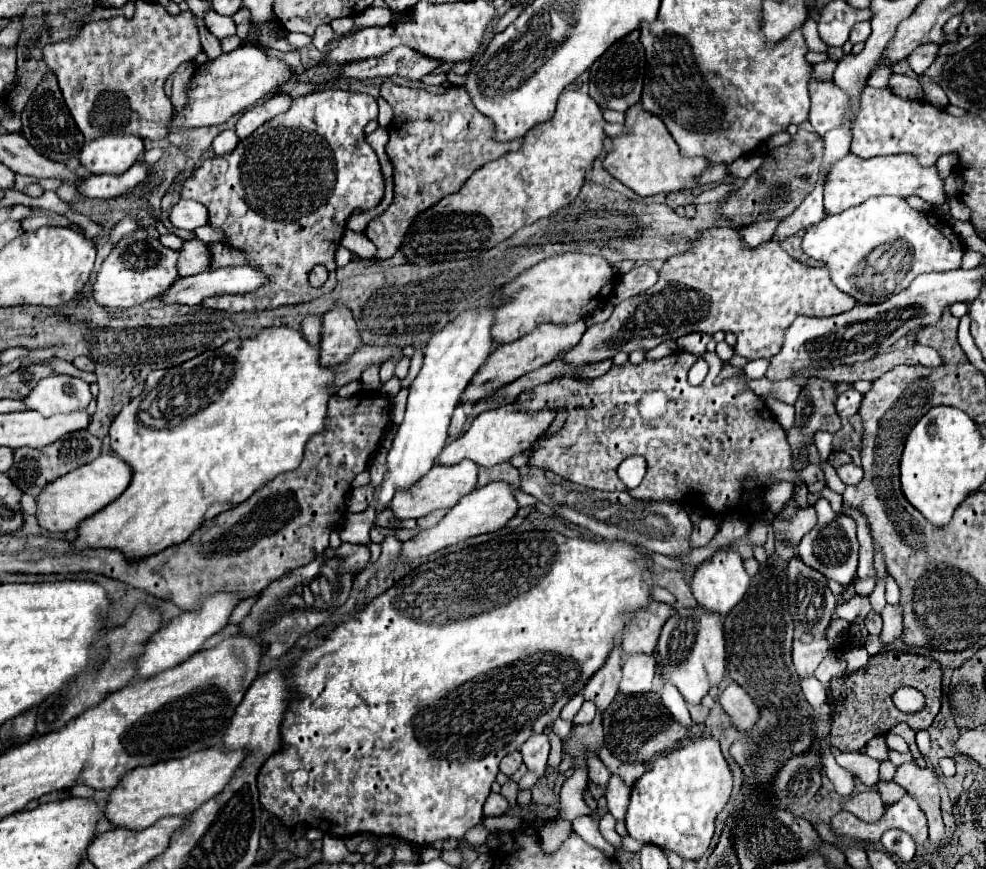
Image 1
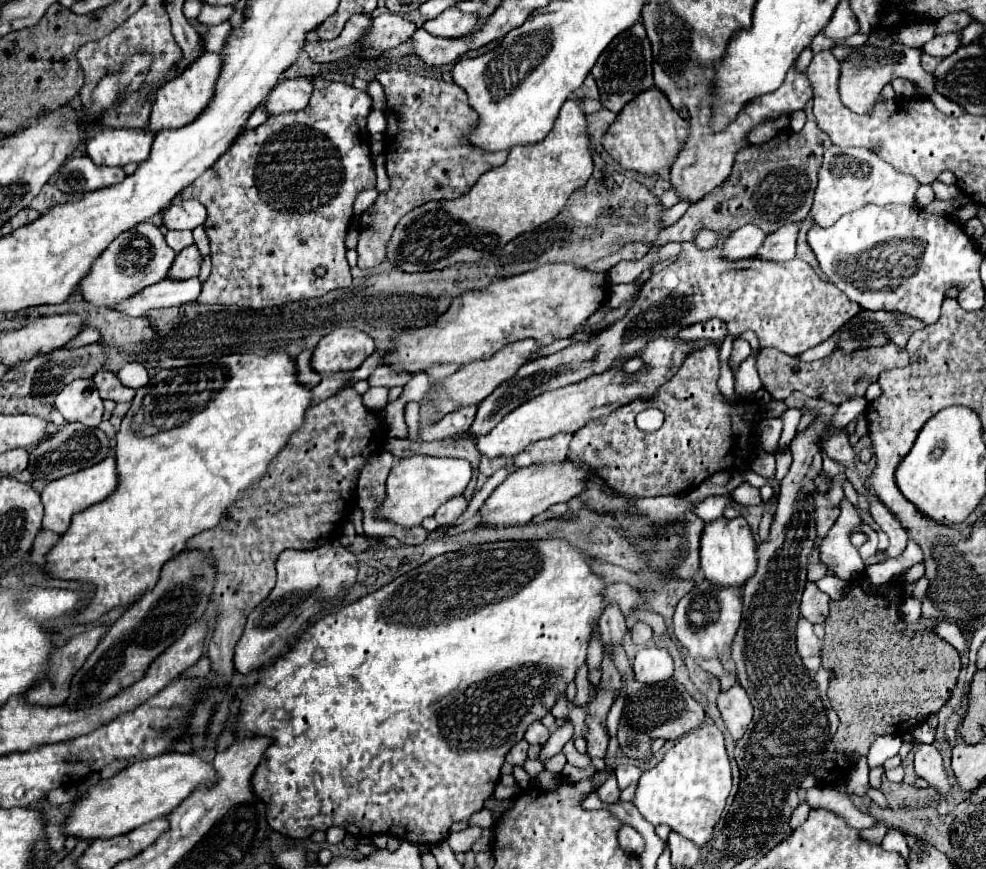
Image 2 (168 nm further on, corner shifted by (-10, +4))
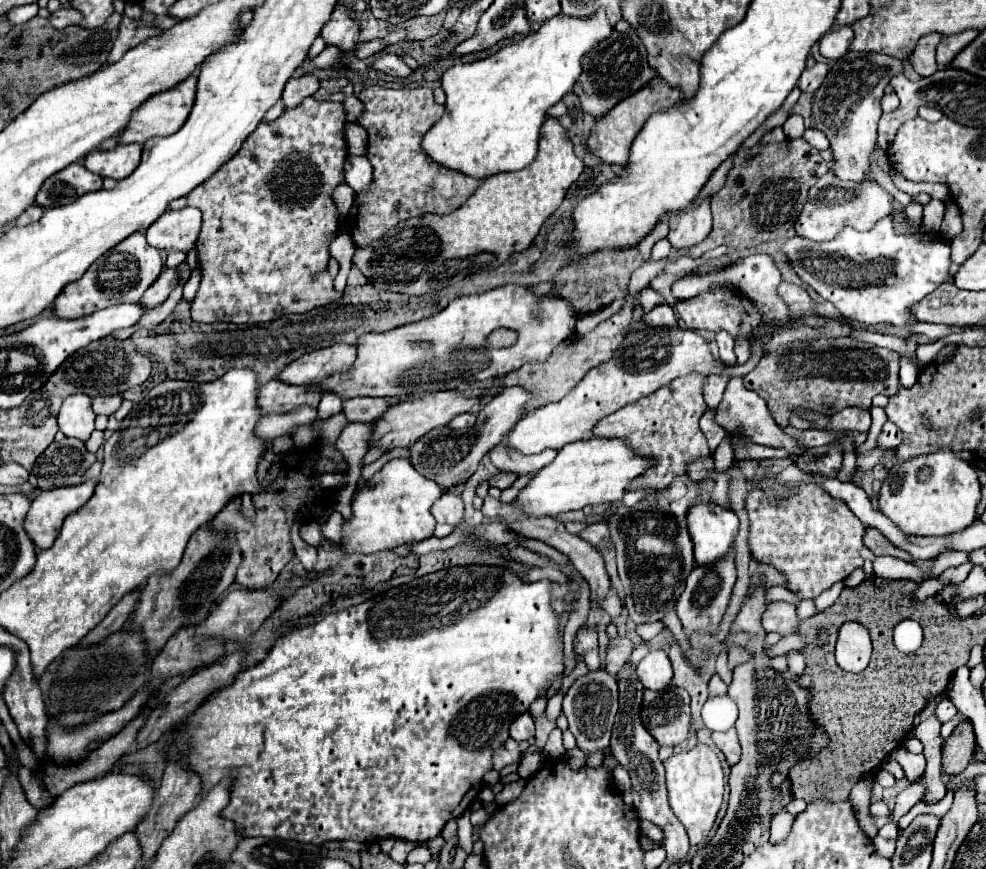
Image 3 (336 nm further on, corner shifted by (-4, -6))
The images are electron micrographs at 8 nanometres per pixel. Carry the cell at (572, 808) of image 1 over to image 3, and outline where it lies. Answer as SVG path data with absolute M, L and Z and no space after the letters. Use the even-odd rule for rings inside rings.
M589 671L587 675L579 677L563 699L563 713L569 719L569 731L577 739L577 747L585 753L603 751L609 747L611 729L613 729L613 717L617 713L617 679L609 675L607 671Z

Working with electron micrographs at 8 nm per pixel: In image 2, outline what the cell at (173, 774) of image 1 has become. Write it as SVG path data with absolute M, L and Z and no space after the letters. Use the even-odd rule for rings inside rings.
M165 753L161 757L135 761L127 769L113 775L111 779L99 781L87 793L83 793L83 799L77 803L77 807L73 809L73 813L65 823L65 833L77 835L79 839L109 839L129 833L149 821L167 817L181 801L185 801L201 785L213 785L213 783L217 783L217 771L213 769L211 763L205 763L197 753Z

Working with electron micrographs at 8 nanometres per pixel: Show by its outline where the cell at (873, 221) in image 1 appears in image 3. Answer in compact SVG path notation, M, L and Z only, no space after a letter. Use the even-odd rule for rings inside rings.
M883 217L871 231L847 231L839 233L839 239L817 243L807 241L803 237L787 239L779 251L787 257L793 273L801 277L809 287L813 287L823 299L831 301L845 319L853 319L865 325L877 325L877 323L891 323L891 325L913 325L917 323L911 319L909 309L913 303L923 299L937 289L941 283L953 283L953 277L949 277L951 267L951 247L947 243L929 243L921 241L913 235L903 235L893 229L893 219Z

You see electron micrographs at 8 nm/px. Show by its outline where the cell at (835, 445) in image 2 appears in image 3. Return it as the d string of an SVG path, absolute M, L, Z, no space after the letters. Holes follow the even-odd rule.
M731 377L723 395L723 401L719 403L717 409L713 409L713 419L717 425L721 425L727 433L731 435L741 435L745 439L749 439L751 443L759 443L759 445L769 445L769 447L783 447L785 451L789 451L791 455L803 455L805 451L795 443L795 439L787 437L783 433L783 429L779 425L775 425L773 417L767 413L767 405L765 401L755 395L753 391L745 389L743 385L743 377Z

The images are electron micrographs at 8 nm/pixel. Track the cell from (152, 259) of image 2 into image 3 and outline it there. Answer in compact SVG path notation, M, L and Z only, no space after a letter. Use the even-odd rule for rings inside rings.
M135 231L125 241L121 241L117 247L101 255L87 271L85 275L69 283L55 299L55 305L51 307L57 317L61 319L79 319L85 315L91 315L99 309L119 305L119 303L137 303L141 295L147 291L147 287L159 277L163 269L163 261L159 255L159 249L151 247L145 241L145 231Z

